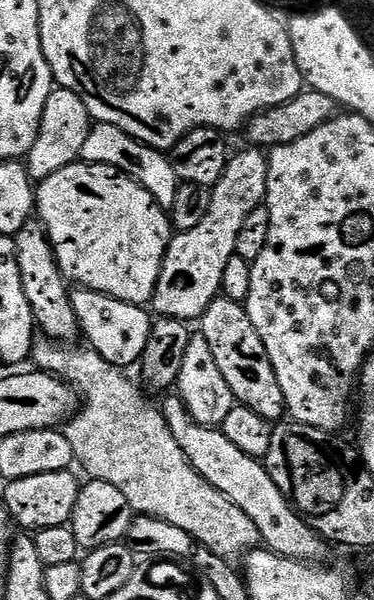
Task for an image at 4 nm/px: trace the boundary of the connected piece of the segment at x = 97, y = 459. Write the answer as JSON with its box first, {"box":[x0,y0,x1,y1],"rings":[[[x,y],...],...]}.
{"box":[32,343,260,562],"rings":[[[39,343],[32,353],[32,360],[33,363],[38,363],[35,365],[37,365],[41,371],[48,372],[52,376],[57,376],[58,379],[63,382],[75,382],[75,384],[85,392],[84,396],[86,398],[86,405],[84,405],[78,413],[76,413],[77,411],[73,413],[73,416],[75,415],[74,421],[72,421],[72,416],[69,423],[65,425],[64,431],[68,438],[68,442],[74,451],[75,461],[77,461],[79,465],[82,463],[83,470],[87,472],[85,475],[89,477],[89,479],[103,480],[104,482],[112,483],[112,486],[116,486],[116,490],[120,490],[120,494],[124,494],[124,498],[128,498],[130,508],[133,509],[137,515],[152,516],[156,519],[162,519],[164,522],[169,523],[172,526],[181,528],[181,530],[190,528],[188,534],[190,534],[197,543],[202,543],[208,548],[208,550],[212,550],[212,554],[222,556],[225,560],[231,562],[237,561],[237,556],[238,559],[245,557],[246,553],[253,552],[259,547],[260,537],[256,530],[256,526],[252,522],[252,518],[248,518],[244,514],[244,510],[240,510],[240,506],[236,506],[227,496],[220,494],[220,490],[216,490],[192,465],[190,465],[188,458],[184,454],[184,450],[180,450],[176,438],[172,438],[172,430],[168,430],[168,422],[163,418],[161,411],[159,411],[155,405],[153,408],[153,406],[150,405],[140,393],[138,393],[137,386],[126,377],[127,373],[123,371],[123,369],[118,368],[115,364],[109,364],[104,358],[100,358],[100,354],[89,346],[83,346],[83,348],[57,348],[54,344]]]}

